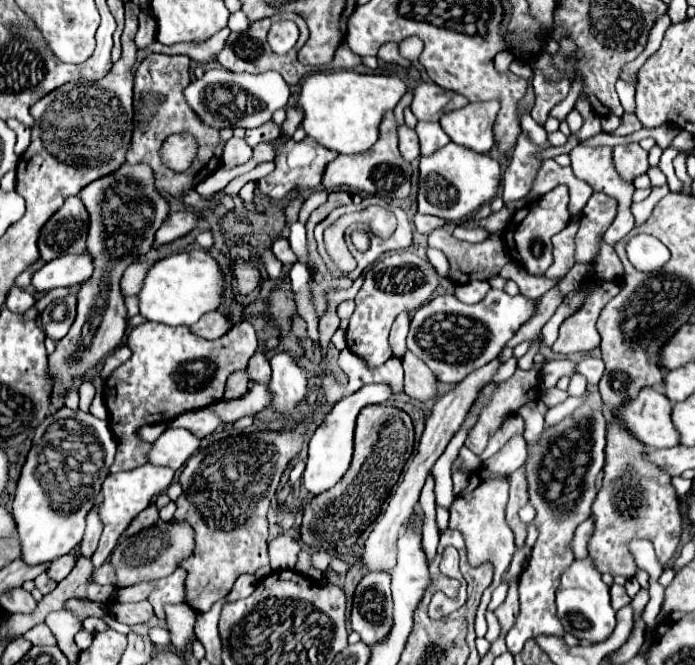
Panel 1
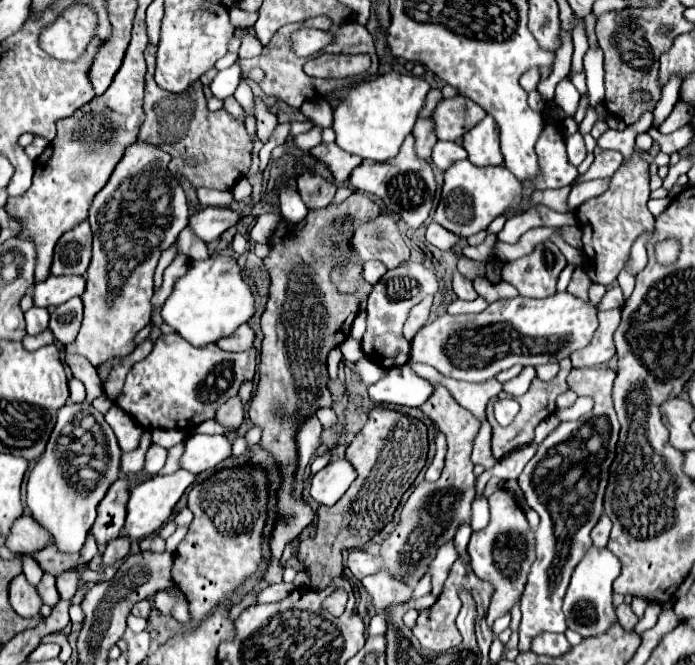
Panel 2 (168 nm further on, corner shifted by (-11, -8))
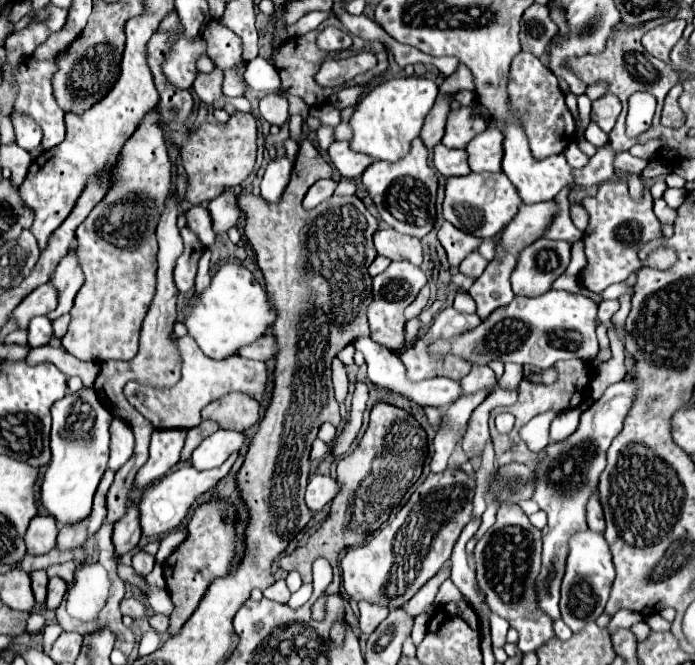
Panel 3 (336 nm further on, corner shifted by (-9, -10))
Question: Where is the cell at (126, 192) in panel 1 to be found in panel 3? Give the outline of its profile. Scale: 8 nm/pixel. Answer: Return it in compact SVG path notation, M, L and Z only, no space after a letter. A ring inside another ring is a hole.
M156 110L146 112L132 138L124 144L118 168L114 172L114 188L110 192L128 192L132 200L110 204L104 200L100 218L94 224L94 210L76 228L76 256L84 272L84 284L76 294L70 312L72 322L62 338L62 346L80 360L132 360L138 354L138 338L142 320L156 294L156 224L164 210L164 202L172 192L170 160L166 152L164 132ZM134 224L144 224L134 242Z

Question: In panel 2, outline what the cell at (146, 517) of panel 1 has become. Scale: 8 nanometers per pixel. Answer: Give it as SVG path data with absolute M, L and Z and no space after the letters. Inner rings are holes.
M152 534L152 536L148 536L148 538L144 538L144 540L140 542L140 548L142 548L142 550L154 550L154 552L162 552L162 550L164 550L164 544L166 544L166 540L164 540L162 536Z

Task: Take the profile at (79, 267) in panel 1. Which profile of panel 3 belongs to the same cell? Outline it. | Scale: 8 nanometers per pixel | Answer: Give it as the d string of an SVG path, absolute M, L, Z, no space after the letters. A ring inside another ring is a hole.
M48 282L46 286L38 286L38 290L34 290L34 294L28 294L28 298L24 302L20 302L16 306L16 310L8 316L8 320L14 320L18 324L20 330L28 328L28 322L34 316L46 316L48 312L52 312L58 304L58 294L54 290L54 286Z

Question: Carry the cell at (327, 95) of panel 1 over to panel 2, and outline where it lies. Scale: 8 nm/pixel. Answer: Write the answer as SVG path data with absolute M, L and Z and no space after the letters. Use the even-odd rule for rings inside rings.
M388 72L388 74L376 76L376 78L358 82L354 88L346 90L346 94L340 98L338 106L334 108L332 130L336 132L336 144L350 154L356 154L360 158L368 158L374 162L386 162L386 160L394 158L398 154L404 138L412 132L412 126L416 122L420 108L424 106L428 90L430 90L430 86L424 78L406 76L406 74L398 74L398 72Z

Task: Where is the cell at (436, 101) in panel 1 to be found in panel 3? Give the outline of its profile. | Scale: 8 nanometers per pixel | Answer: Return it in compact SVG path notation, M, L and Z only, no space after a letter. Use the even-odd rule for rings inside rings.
M460 106L460 108L452 110L448 116L446 134L442 138L442 144L448 148L464 148L482 130L486 130L484 118L474 114L472 108Z

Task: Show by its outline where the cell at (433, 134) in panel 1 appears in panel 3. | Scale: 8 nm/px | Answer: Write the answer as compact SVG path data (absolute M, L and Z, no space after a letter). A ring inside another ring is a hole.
M438 144L434 148L434 166L436 170L450 178L450 176L466 176L470 174L470 166L468 166L468 154L464 150L452 150L446 148L444 144Z

